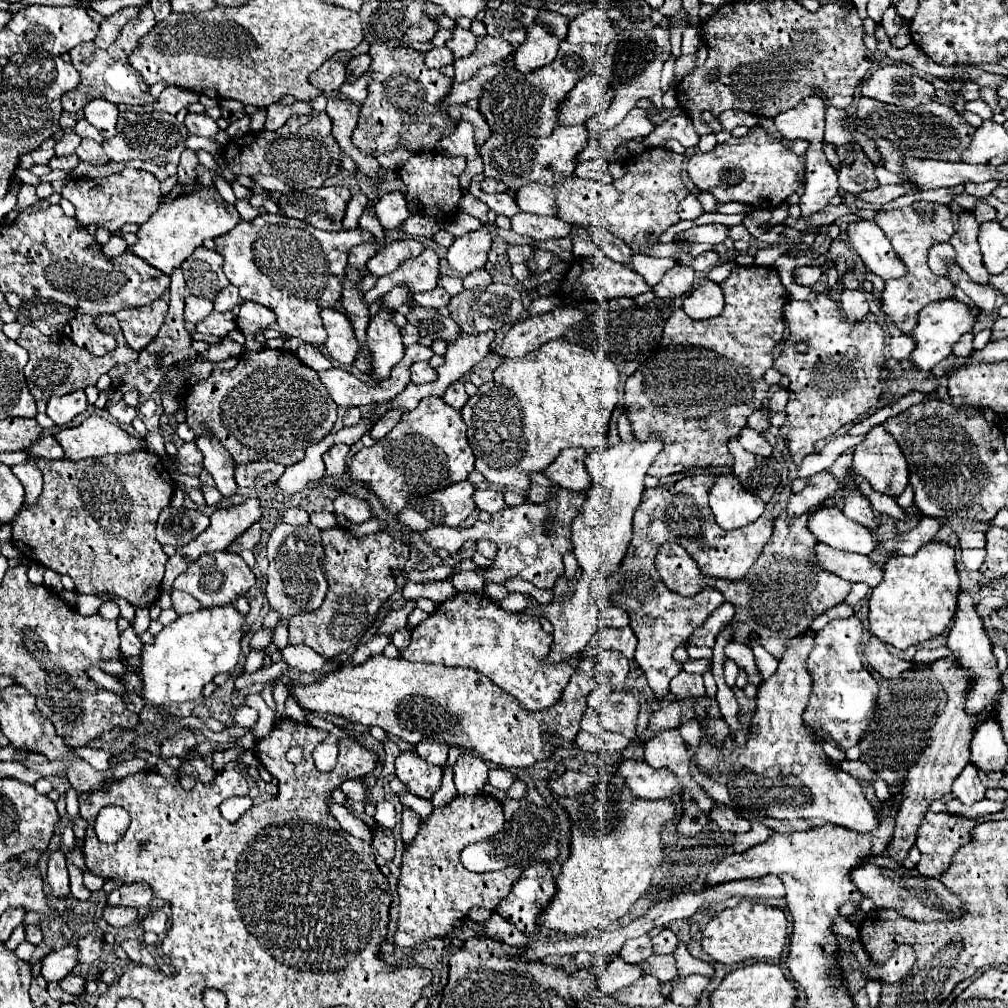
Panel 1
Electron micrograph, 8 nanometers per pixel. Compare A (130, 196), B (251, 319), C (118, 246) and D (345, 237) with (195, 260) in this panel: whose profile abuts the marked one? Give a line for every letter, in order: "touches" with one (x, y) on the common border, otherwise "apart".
A: apart
B: apart
C: apart
D: touches (222, 265)

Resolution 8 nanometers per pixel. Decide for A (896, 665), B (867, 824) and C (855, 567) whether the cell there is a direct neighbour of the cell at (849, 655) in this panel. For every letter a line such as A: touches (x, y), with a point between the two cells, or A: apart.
A: touches (867, 666)
B: touches (811, 678)
C: apart

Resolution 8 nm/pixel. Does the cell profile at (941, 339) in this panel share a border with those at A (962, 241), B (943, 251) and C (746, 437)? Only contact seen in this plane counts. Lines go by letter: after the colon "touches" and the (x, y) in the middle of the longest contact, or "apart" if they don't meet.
A: apart
B: apart
C: apart

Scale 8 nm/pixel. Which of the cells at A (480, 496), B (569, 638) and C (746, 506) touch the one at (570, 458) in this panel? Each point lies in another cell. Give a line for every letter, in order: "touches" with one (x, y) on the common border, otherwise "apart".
A: apart
B: touches (587, 471)
C: apart

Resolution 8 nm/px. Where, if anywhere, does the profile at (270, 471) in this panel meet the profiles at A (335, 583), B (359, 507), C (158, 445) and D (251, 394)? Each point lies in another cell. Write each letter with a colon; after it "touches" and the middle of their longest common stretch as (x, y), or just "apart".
A: apart
B: apart
C: apart
D: touches (263, 460)

